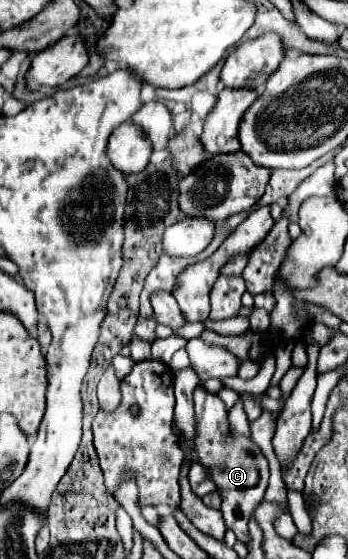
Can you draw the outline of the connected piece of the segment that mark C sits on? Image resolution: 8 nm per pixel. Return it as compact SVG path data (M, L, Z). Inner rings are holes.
M197 385L193 399L195 399L195 419L197 419L197 449L195 449L197 461L207 467L213 481L217 483L217 491L223 499L221 511L225 517L225 525L235 531L237 539L247 543L249 517L255 511L259 499L263 499L263 491L267 489L269 481L267 459L251 439L231 437L227 409L215 393L205 391L203 385Z

